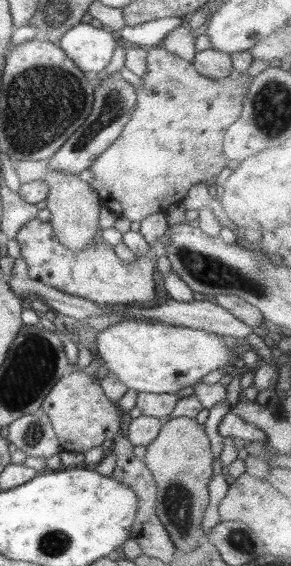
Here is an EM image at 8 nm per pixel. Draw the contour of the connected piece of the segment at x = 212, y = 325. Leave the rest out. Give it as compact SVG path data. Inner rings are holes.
M168 298L156 307L145 307L141 309L139 306L127 306L126 310L120 310L118 314L122 316L137 316L138 318L154 318L159 322L167 325L190 327L197 330L206 330L206 332L214 332L221 336L232 337L234 339L243 340L248 335L253 335L250 329L241 320L238 320L231 312L222 308L219 304L213 304L210 301L195 300L190 302L178 302L177 300Z

